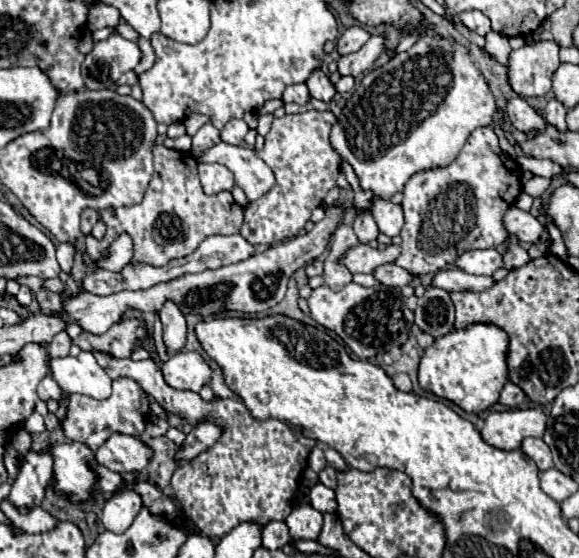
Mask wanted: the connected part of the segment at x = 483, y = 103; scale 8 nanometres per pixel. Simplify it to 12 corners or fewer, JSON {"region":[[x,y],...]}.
{"region":[[426,34],[362,78],[330,140],[390,200],[492,122],[468,50]]}

